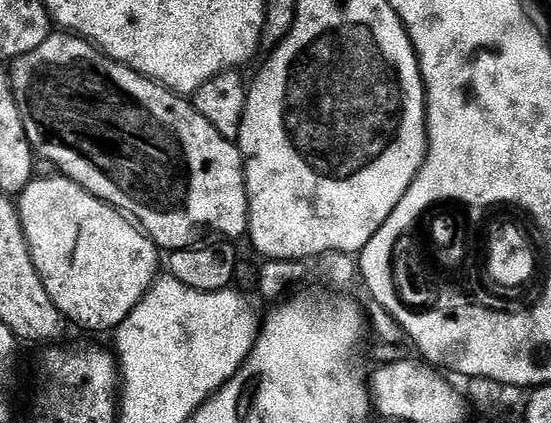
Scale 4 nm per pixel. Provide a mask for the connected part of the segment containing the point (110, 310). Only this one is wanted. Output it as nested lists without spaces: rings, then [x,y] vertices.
[[[62,174],[51,175],[55,176],[47,176],[44,180],[39,180],[40,178],[32,179],[31,185],[23,192],[20,192],[17,197],[21,226],[25,230],[25,238],[31,251],[33,264],[37,266],[37,274],[41,274],[41,282],[53,302],[53,306],[57,306],[57,310],[63,315],[64,320],[72,325],[80,324],[81,327],[88,328],[91,332],[108,331],[107,333],[110,333],[112,330],[119,328],[121,322],[125,322],[125,318],[129,318],[129,314],[137,306],[137,302],[141,302],[141,298],[145,298],[145,294],[155,284],[161,272],[161,269],[159,269],[160,249],[156,248],[154,240],[142,228],[132,223],[118,208],[113,208],[110,204],[105,203],[104,200],[99,200],[93,193],[86,192],[80,184],[68,180]]]

